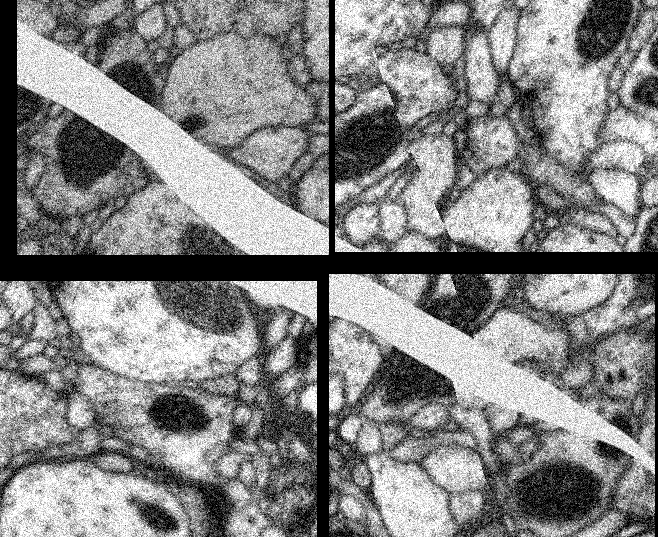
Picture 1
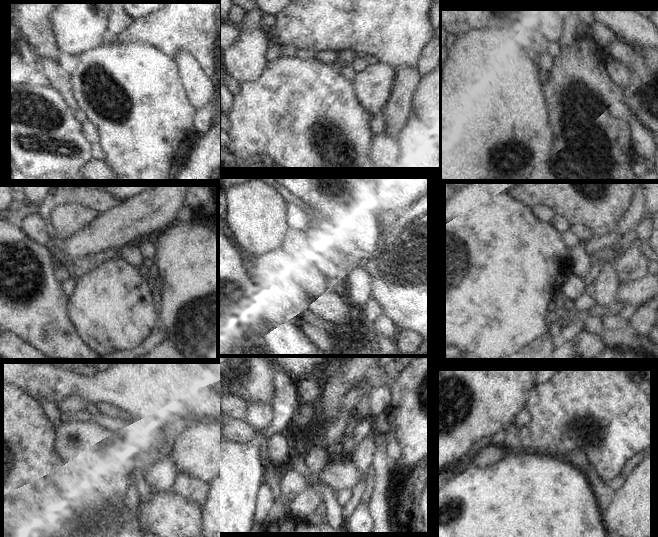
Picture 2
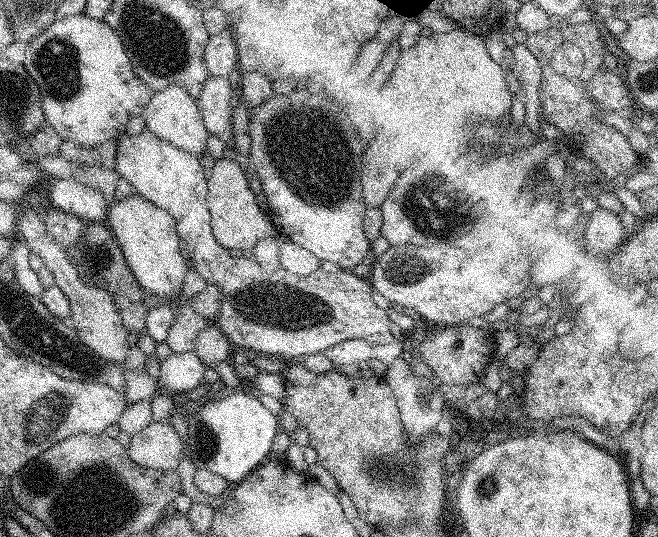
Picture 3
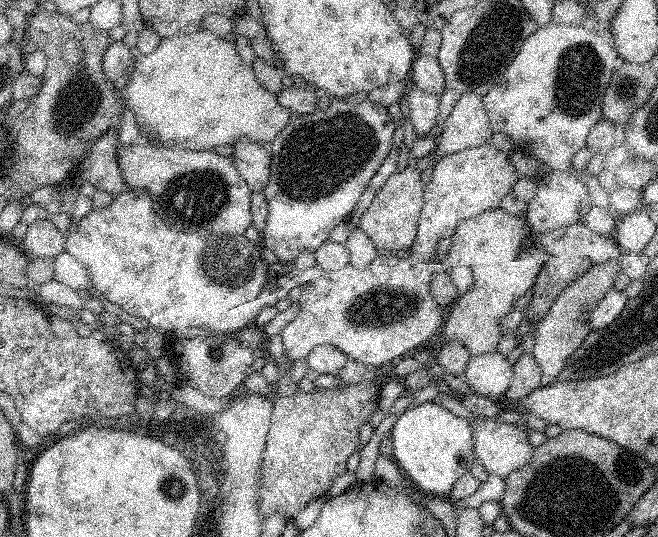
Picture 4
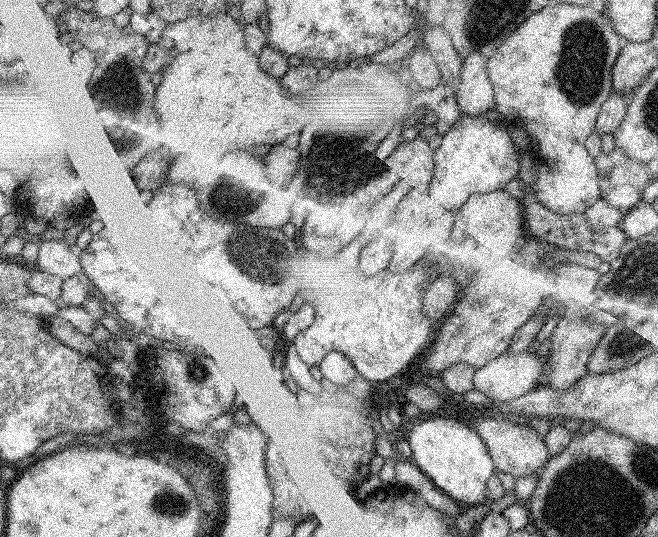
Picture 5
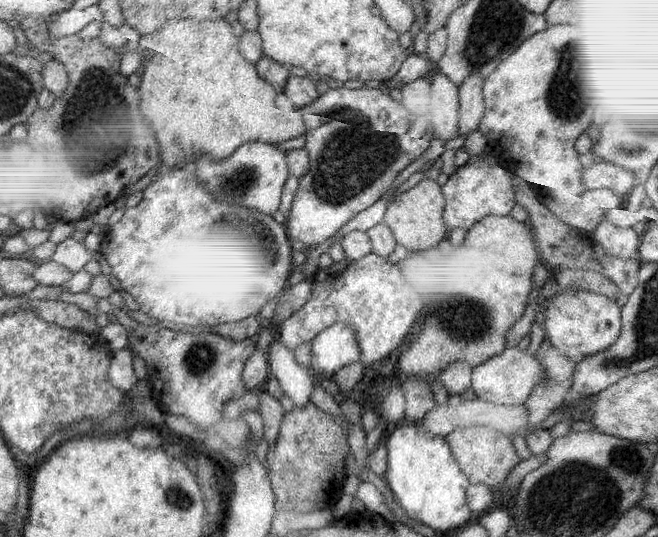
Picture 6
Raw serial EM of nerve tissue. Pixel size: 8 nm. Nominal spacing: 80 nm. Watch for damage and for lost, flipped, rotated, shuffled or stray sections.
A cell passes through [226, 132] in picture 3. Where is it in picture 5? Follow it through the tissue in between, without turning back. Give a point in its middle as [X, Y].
[425, 72]

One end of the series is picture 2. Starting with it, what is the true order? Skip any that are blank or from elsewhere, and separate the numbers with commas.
2, 1, 6, 5, 4, 3

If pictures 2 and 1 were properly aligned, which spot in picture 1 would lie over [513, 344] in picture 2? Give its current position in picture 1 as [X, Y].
[112, 368]

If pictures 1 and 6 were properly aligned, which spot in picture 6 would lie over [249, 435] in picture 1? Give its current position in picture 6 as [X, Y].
[263, 390]

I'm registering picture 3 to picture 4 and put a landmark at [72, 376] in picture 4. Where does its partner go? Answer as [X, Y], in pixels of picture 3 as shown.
[591, 381]

